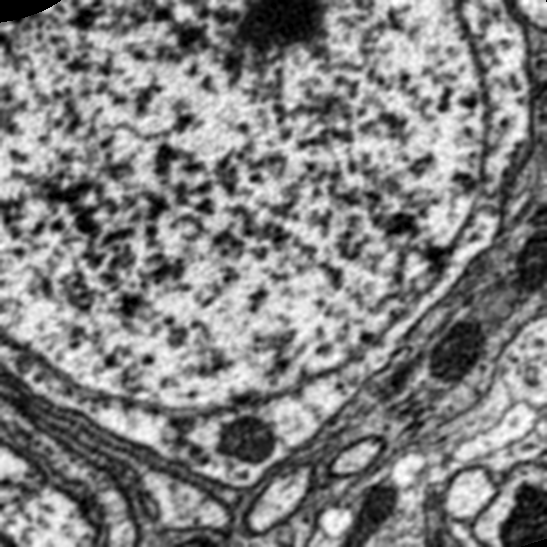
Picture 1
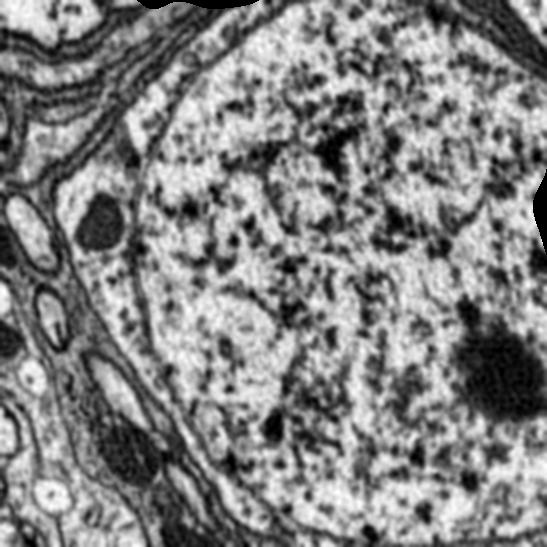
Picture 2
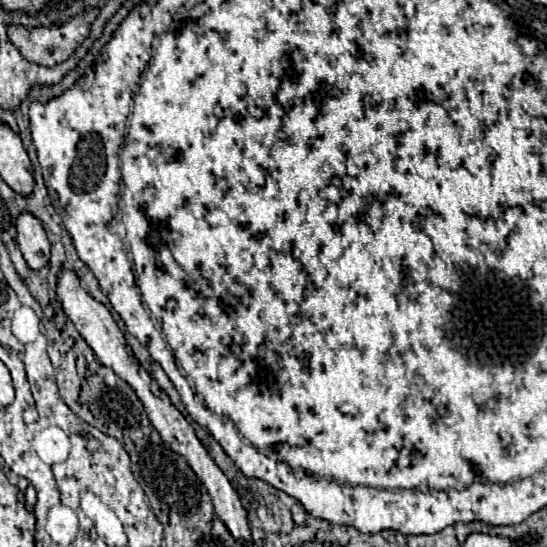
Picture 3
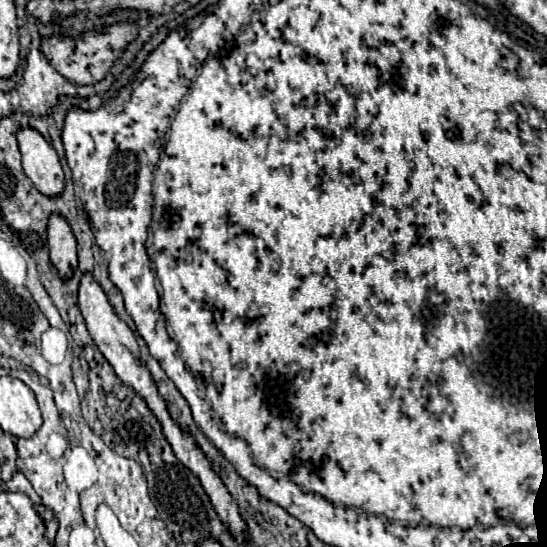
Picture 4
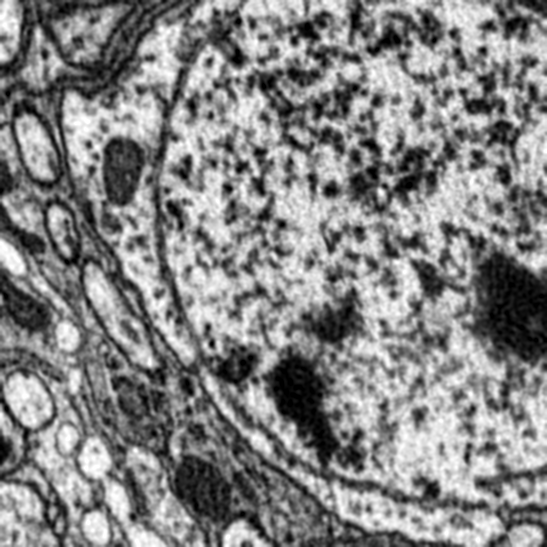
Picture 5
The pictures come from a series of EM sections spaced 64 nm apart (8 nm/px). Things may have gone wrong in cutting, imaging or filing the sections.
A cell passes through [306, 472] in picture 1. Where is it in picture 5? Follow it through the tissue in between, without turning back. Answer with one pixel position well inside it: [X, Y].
[38, 150]

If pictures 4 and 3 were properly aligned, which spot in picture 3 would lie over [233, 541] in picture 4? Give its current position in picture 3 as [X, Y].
[225, 517]

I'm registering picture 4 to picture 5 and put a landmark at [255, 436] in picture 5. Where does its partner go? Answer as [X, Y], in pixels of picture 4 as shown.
[231, 441]

